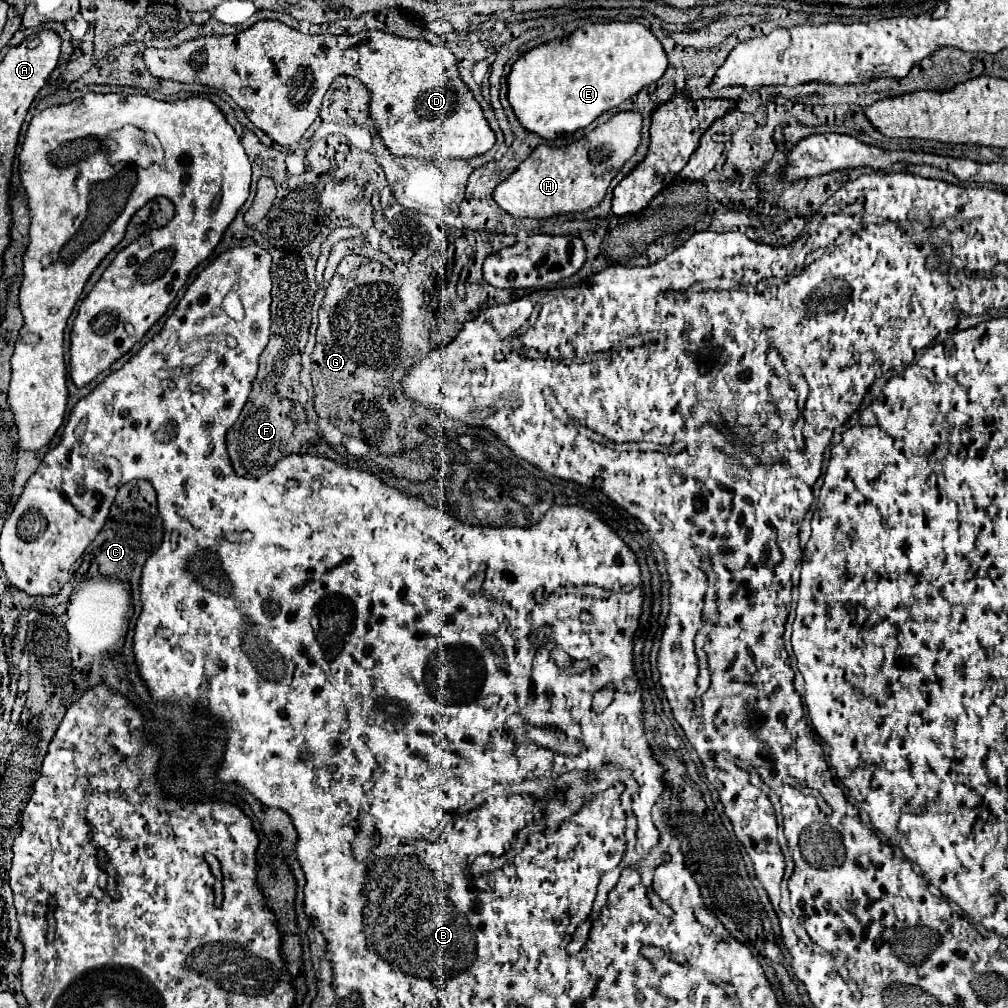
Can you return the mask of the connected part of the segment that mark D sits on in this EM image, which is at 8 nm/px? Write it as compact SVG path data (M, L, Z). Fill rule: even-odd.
M261 20L239 34L195 38L165 50L147 48L143 52L143 60L149 72L157 78L187 84L199 82L203 86L223 90L245 110L247 118L259 130L269 134L281 146L299 142L311 122L318 117L327 88L331 86L333 78L337 78L337 74L349 74L367 86L371 94L375 128L393 156L469 160L485 154L495 144L495 134L489 128L481 106L459 78L453 52L447 46L435 46L425 40L399 38L381 30L365 30L355 36L311 36L289 28L279 20Z

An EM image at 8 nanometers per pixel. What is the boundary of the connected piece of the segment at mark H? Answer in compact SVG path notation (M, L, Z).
M617 112L605 124L573 142L571 146L553 148L537 146L517 170L503 180L493 200L499 208L515 218L549 218L553 214L583 212L599 206L605 192L627 158L633 156L641 140L641 116L637 112Z

